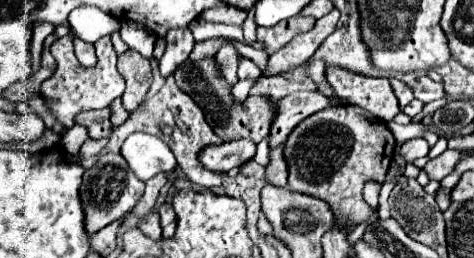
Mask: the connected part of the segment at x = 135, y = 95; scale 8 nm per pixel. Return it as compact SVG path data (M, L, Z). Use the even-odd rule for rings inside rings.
M127 50L117 58L117 70L125 78L127 86L123 92L123 106L129 114L133 114L145 100L145 94L153 82L149 60L145 60L139 52Z

